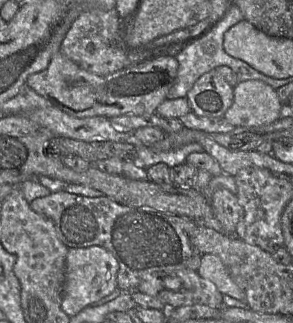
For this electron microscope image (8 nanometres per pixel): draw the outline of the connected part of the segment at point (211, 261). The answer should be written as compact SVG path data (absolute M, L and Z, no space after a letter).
M214 254L202 255L197 273L200 277L213 283L222 295L228 295L240 302L245 302L245 294L232 280L218 256Z

